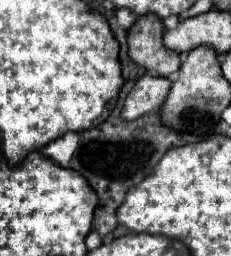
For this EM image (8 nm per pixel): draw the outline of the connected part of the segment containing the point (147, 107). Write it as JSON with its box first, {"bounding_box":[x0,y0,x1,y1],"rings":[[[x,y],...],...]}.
{"bounding_box":[122,74,170,120],"rings":[[[152,74],[142,76],[126,96],[122,108],[122,120],[136,120],[144,114],[158,112],[168,94],[168,88],[170,88],[168,78],[160,78]]]}

